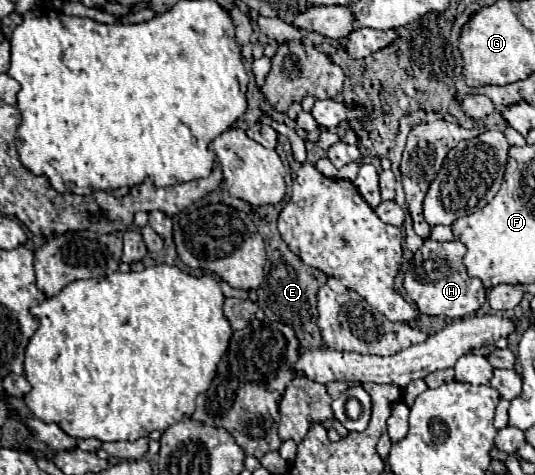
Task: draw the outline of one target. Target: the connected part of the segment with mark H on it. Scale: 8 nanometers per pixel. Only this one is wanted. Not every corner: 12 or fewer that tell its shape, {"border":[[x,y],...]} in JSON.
{"border":[[424,240],[404,288],[428,316],[462,318],[486,302],[460,240]]}

